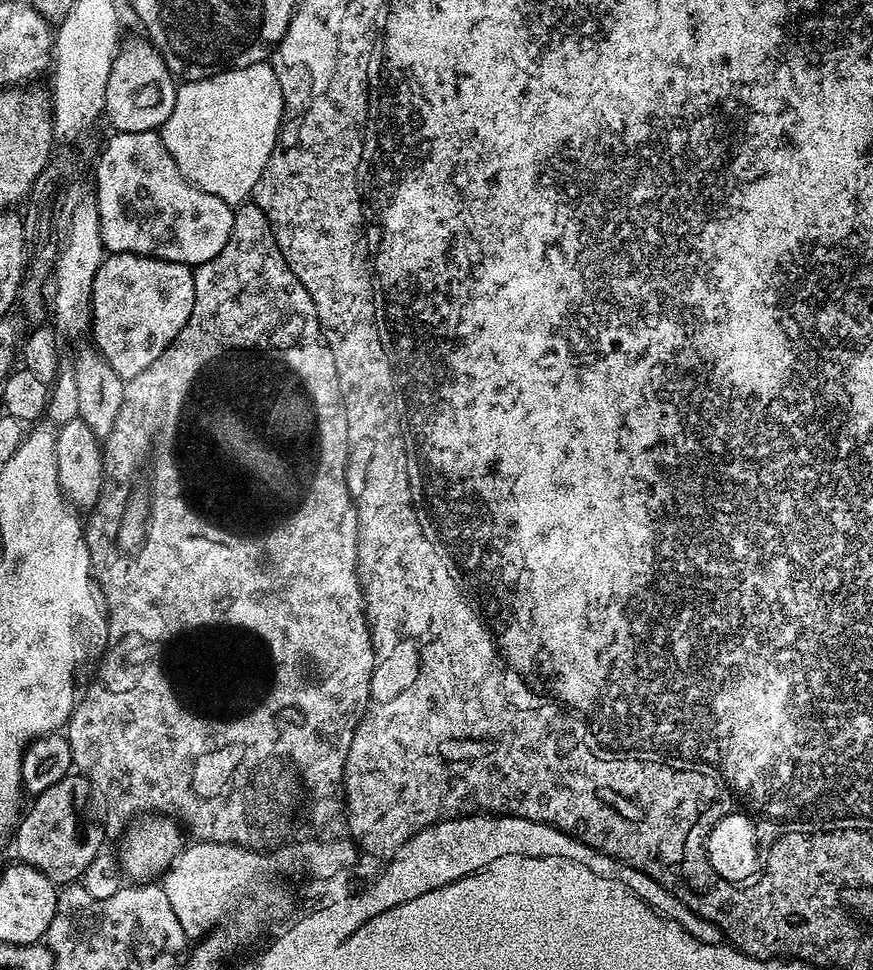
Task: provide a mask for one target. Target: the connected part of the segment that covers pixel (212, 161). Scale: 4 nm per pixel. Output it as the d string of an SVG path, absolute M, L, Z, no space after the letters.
M265 62L231 68L219 72L210 78L189 80L181 83L176 89L174 110L170 110L170 118L158 129L160 141L166 146L170 158L178 166L182 175L196 187L222 198L222 202L239 206L249 199L248 196L257 191L262 170L270 158L270 154L278 147L280 126L284 123L284 95L278 82L278 74L271 63Z

